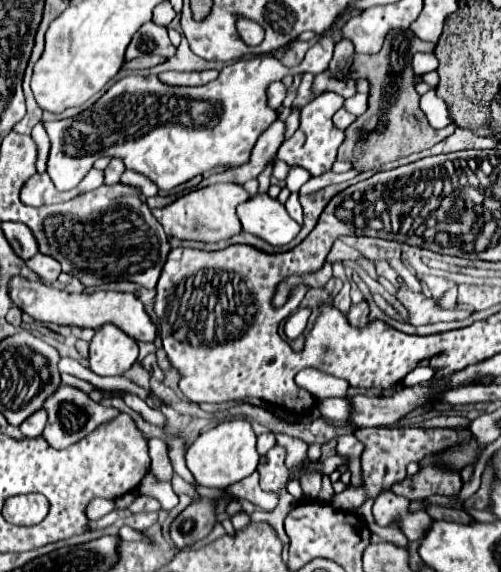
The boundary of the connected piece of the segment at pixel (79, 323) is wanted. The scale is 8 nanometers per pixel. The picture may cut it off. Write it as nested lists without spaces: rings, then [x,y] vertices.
[[[12,277],[10,279],[10,299],[12,303],[30,315],[36,321],[42,323],[54,323],[54,325],[66,325],[66,327],[90,327],[100,329],[106,323],[116,325],[126,335],[130,335],[136,341],[148,341],[152,343],[156,337],[156,327],[150,321],[142,301],[132,293],[118,293],[118,291],[96,291],[96,293],[66,293],[58,287],[44,285],[42,281],[30,281],[24,277]]]

